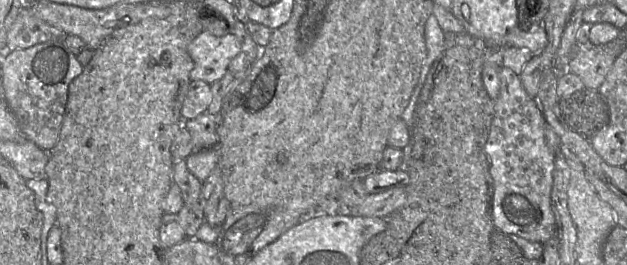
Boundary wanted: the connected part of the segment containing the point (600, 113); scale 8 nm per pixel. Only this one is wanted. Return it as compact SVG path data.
M584 87L558 99L559 120L569 129L591 138L610 123L606 99L596 89Z

